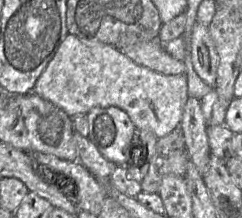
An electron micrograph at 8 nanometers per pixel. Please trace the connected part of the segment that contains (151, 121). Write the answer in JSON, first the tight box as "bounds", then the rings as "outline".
{"bounds":[33,34,188,138],"outline":[[[67,34],[54,56],[41,73],[33,92],[41,98],[63,109],[71,118],[86,115],[94,107],[115,106],[124,110],[137,131],[151,131],[157,138],[174,129],[180,129],[183,109],[188,95],[188,82],[185,74],[164,75],[147,67],[138,65],[119,49],[97,41],[83,41],[77,36]]]}

